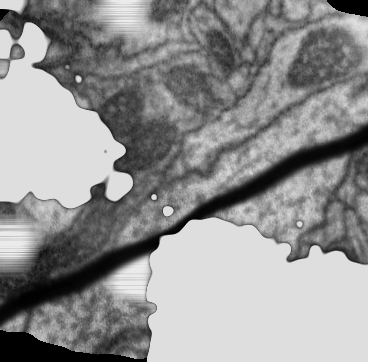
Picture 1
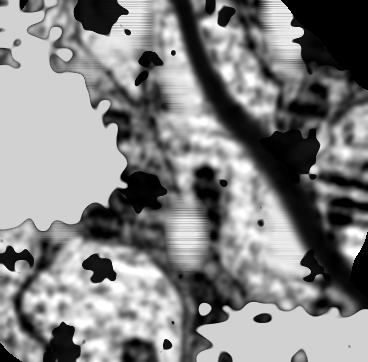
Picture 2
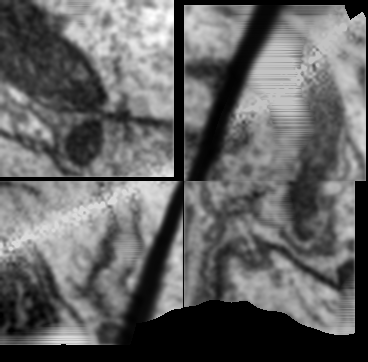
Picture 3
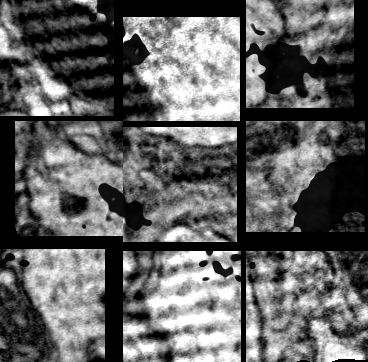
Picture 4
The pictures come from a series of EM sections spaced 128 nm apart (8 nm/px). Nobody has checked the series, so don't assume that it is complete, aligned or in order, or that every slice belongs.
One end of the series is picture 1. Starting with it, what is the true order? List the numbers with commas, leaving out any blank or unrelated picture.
1, 2, 4, 3

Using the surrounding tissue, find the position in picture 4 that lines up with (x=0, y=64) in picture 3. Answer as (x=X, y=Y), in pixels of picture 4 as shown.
(x=34, y=50)

